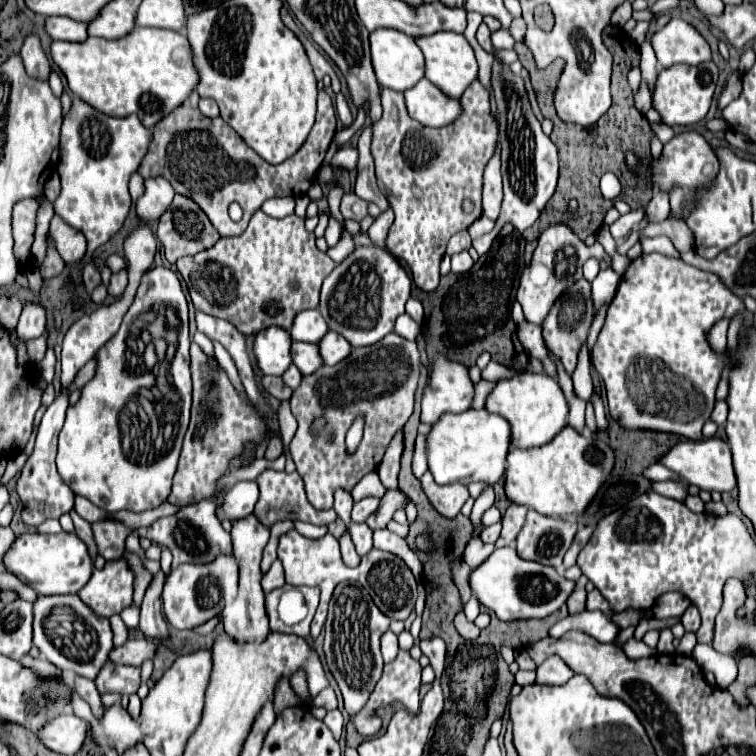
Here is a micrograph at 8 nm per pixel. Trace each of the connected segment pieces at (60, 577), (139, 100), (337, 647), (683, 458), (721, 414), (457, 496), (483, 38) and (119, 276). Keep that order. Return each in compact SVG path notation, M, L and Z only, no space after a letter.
M68 532L60 534L22 534L10 546L4 556L4 564L8 572L18 576L24 584L34 588L38 594L78 594L86 580L90 580L94 562L88 552L88 546L76 536Z
M136 28L124 38L88 38L86 42L52 42L52 58L64 72L70 90L108 116L138 114L146 128L174 112L198 86L198 68L184 34L158 28Z
M340 582L332 594L328 618L326 618L326 640L324 640L324 652L326 652L326 664L330 672L334 674L338 688L344 698L344 708L350 716L358 714L366 698L370 698L370 692L374 690L374 684L382 676L382 652L380 652L380 638L390 628L390 618L386 618L376 604L372 602L370 594L362 588L358 582Z
M708 438L708 440L686 440L686 442L678 442L662 460L660 464L664 464L666 468L678 472L684 482L694 484L702 490L718 490L718 492L732 492L736 488L736 474L732 468L732 454L730 454L730 446L728 442L720 440L720 438Z
M722 400L722 402L716 402L716 408L714 408L714 412L712 412L710 420L712 420L712 422L716 422L718 426L724 426L726 416L728 416L728 406L726 406L726 402L724 402L724 400Z
M426 472L422 478L422 490L428 496L428 500L432 502L432 506L446 518L454 518L460 508L464 506L464 502L468 500L468 490L464 484L448 484L448 486L438 486L434 482L434 478L430 476L430 472Z
M480 24L476 38L478 38L480 46L482 46L486 52L494 52L494 46L492 46L492 42L490 42L490 30L488 30L486 24Z
M124 268L124 270L116 272L116 274L112 274L108 294L112 294L112 296L122 296L122 292L124 292L126 284L128 284L128 272L126 272L126 268Z

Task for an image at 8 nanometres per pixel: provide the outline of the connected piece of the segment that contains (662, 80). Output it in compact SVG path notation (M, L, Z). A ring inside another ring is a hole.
M704 62L698 66L674 66L658 74L654 84L652 106L660 114L662 122L668 126L696 126L710 110L712 96L718 82L718 68L714 62Z

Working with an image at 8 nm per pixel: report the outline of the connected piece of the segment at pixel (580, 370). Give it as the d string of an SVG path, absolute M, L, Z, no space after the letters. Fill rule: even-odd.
M584 342L578 354L578 366L572 374L574 380L574 390L582 400L590 400L592 396L592 376L590 376L590 358L588 358L588 344Z

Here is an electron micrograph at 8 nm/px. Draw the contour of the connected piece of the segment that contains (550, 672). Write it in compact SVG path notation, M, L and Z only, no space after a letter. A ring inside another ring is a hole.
M550 656L548 660L544 660L538 668L536 668L536 682L538 684L548 684L548 686L554 686L554 684L564 684L568 682L568 678L574 676L574 672L562 662L562 658L558 656Z

